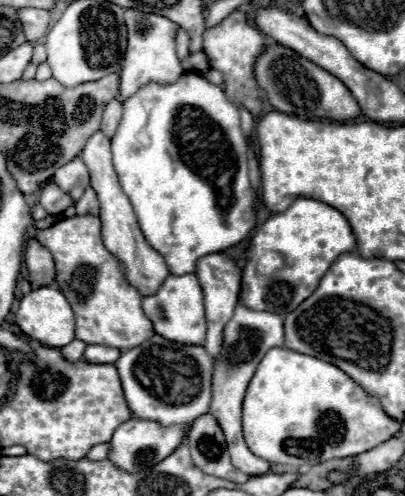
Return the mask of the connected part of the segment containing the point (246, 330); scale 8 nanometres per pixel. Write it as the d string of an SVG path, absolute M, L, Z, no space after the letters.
M238 299L238 307L234 309L234 317L228 321L224 329L224 349L220 357L214 361L214 395L212 395L212 405L210 413L218 419L220 427L224 429L228 451L232 455L232 465L246 475L264 475L270 471L270 463L256 457L244 437L242 437L242 399L246 393L246 387L260 363L260 359L266 355L268 349L272 347L282 347L284 345L284 325L280 315L272 315L270 311L252 311L244 307Z

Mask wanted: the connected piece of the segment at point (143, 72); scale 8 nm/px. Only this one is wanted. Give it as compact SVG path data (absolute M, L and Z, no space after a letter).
M126 9L124 21L128 27L128 49L122 63L120 73L120 95L128 99L140 87L148 83L174 83L184 75L180 59L176 57L176 29L178 25L172 23L168 17L154 15L154 13L140 13L134 9Z

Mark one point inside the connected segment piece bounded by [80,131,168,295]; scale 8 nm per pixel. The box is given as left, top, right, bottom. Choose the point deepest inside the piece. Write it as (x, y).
(145, 268)

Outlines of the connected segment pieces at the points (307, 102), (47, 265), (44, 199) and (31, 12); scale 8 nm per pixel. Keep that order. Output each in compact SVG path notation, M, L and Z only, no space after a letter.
M268 43L264 53L258 57L254 69L256 81L264 91L266 99L274 105L274 109L282 113L296 115L300 119L326 117L332 121L350 121L360 115L360 105L340 79L284 45Z
M30 239L26 245L24 257L28 267L28 279L34 289L54 283L54 277L56 277L54 259L46 247L42 247L36 239Z
M48 183L40 191L40 205L50 215L56 215L56 213L62 213L66 207L74 205L74 199L68 193L64 193L60 187L56 187L56 183Z
M20 9L18 17L30 43L42 39L52 23L52 13L46 9Z

